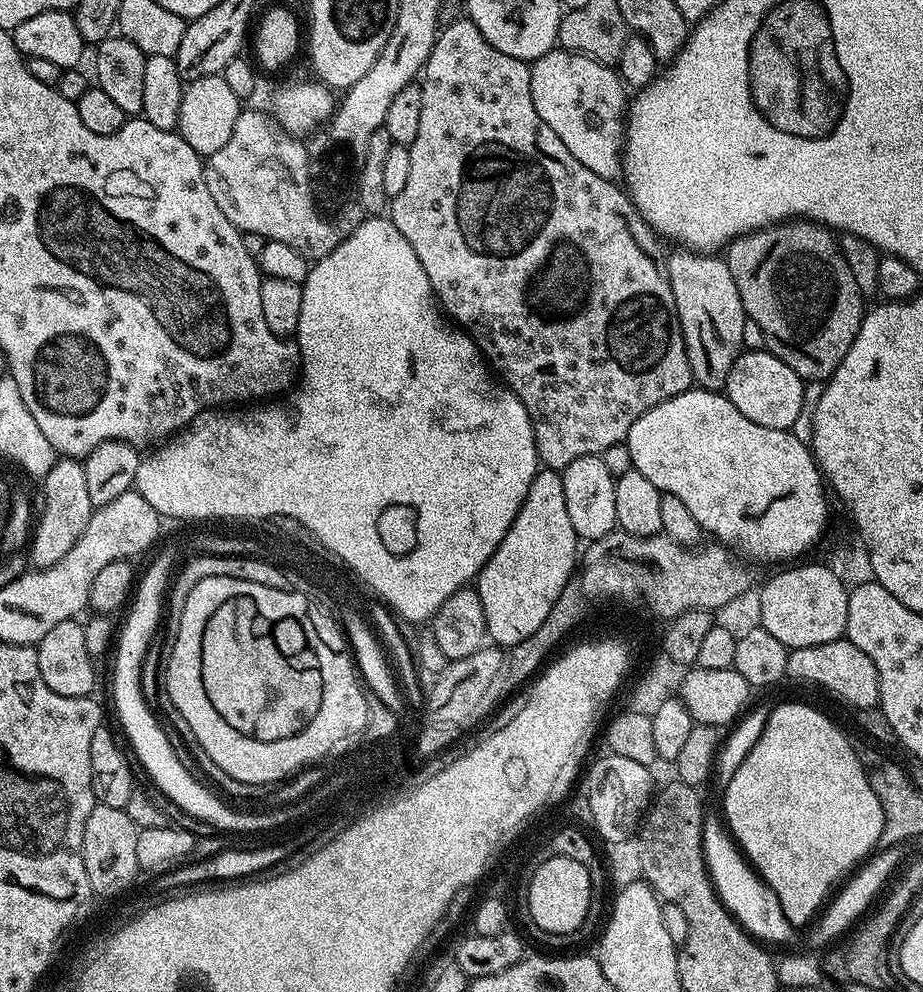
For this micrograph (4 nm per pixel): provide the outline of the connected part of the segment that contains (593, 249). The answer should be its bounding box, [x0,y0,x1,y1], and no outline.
[390,18,694,470]

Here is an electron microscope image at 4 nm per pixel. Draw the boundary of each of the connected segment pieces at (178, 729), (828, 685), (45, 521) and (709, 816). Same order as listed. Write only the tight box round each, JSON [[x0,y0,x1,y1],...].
[[140,611,226,790],[788,638,880,709],[30,457,94,569],[703,810,792,944]]

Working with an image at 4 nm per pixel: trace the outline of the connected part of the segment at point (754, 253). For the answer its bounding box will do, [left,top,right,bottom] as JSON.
[726,218,866,381]

